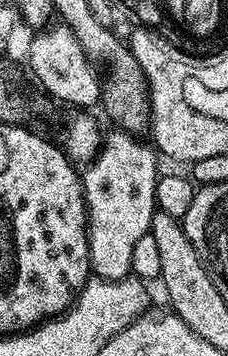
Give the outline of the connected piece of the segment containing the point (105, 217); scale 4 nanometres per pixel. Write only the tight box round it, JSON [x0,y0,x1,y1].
[83,130,159,280]

